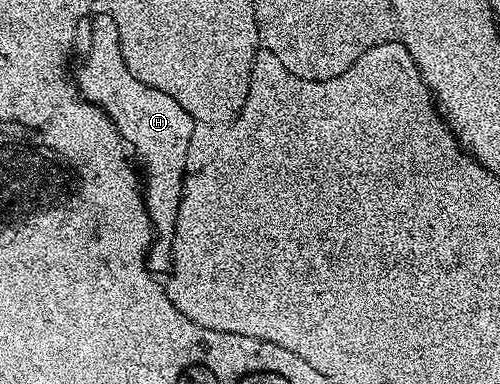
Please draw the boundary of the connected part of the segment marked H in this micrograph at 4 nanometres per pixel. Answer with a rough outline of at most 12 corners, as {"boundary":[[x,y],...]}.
{"boundary":[[112,20],[74,83],[136,144],[148,262],[171,275],[189,116],[124,70]]}

